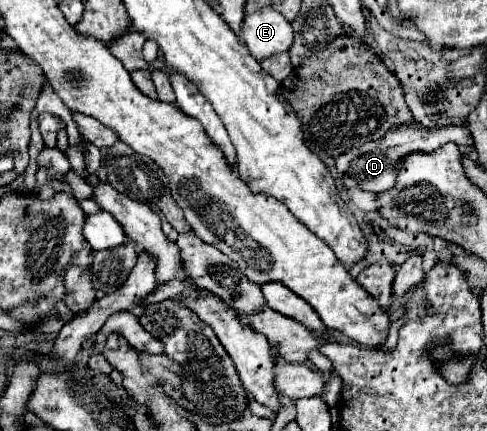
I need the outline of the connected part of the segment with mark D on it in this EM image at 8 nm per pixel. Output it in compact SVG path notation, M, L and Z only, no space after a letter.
M417 121L403 123L403 125L397 125L397 127L389 129L383 139L365 143L365 145L353 149L353 151L347 151L347 153L339 155L337 157L337 171L339 171L345 187L361 187L363 191L383 193L383 191L387 191L395 185L397 173L399 173L399 163L407 155L411 155L411 153L431 153L431 151L435 151L437 147L441 147L449 141L457 143L459 147L471 147L471 135L463 127L437 125L437 127L425 129Z

